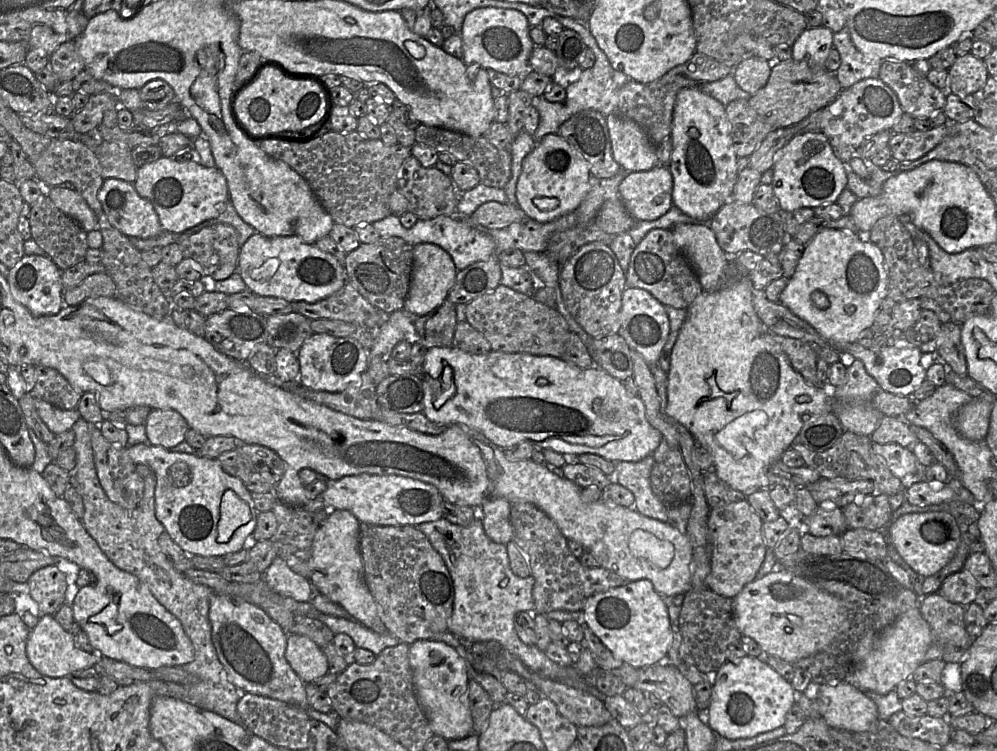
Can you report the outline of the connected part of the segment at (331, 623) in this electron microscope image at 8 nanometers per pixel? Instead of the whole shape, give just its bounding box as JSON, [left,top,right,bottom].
[318,614,401,655]

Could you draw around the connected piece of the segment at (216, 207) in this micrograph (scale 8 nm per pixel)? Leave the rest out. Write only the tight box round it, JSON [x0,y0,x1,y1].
[133,156,229,233]

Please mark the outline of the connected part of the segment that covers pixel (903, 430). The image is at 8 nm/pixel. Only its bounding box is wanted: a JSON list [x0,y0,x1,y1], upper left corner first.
[870,415,918,449]

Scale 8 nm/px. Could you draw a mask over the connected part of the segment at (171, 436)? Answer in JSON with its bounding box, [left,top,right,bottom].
[144,409,190,449]

